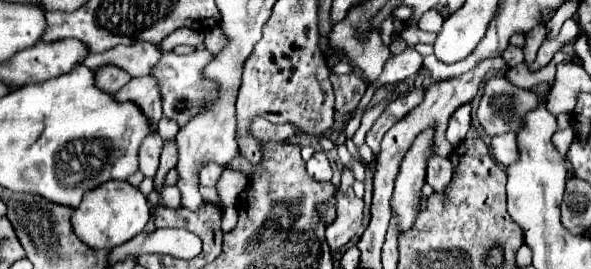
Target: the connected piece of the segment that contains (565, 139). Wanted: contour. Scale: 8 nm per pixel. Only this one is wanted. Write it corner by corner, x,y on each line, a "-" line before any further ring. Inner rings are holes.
566,128
566,130
556,132
556,134
552,136
552,144
554,144
554,148
556,148
556,150
560,150
560,154
562,154
564,164
566,164
566,168
568,168
568,170
570,170
570,162
568,162
566,152
568,152
568,148
570,148
572,140
574,140
574,130
572,130
572,128

